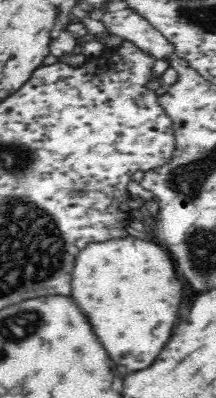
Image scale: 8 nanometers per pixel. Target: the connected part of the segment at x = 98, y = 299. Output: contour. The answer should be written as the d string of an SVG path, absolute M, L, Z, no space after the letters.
M127 235L123 239L89 243L80 251L73 269L73 297L89 315L93 327L97 329L95 333L107 347L111 359L119 361L121 365L127 365L131 371L139 371L151 365L149 361L153 361L159 355L159 351L171 337L183 297L183 283L175 273L175 265L169 253L161 245L157 245L151 237L139 239Z

